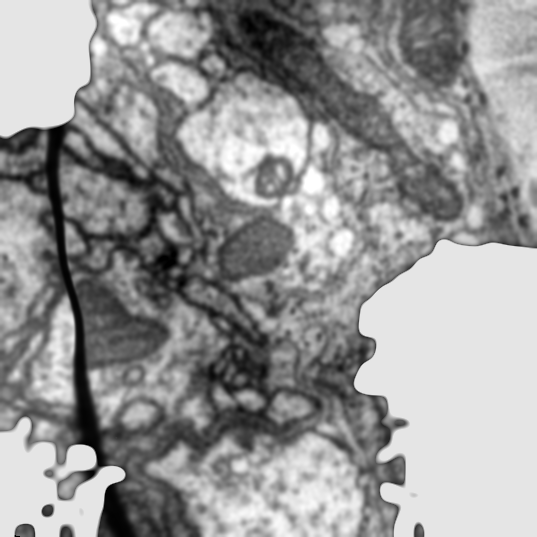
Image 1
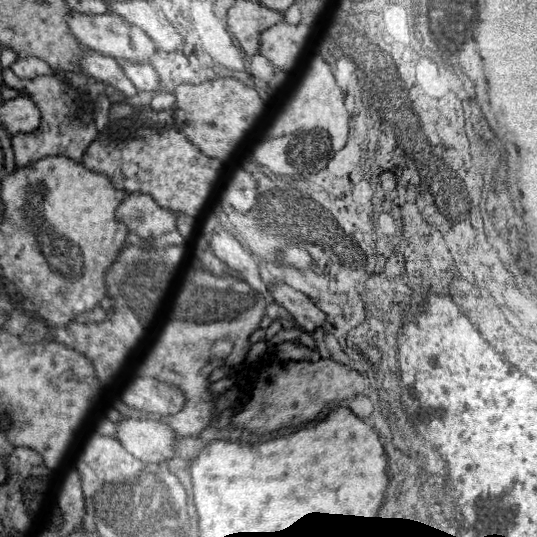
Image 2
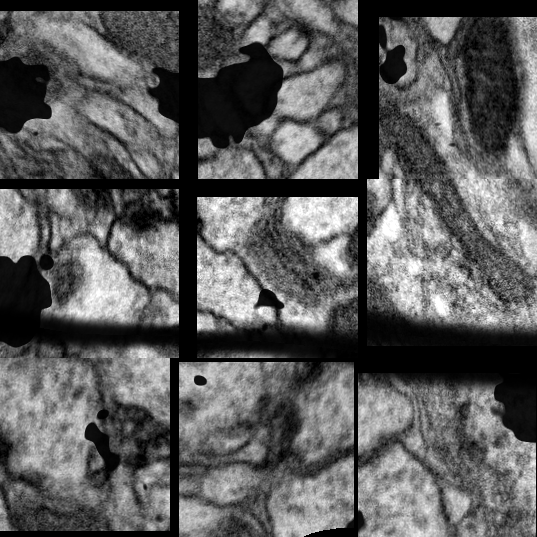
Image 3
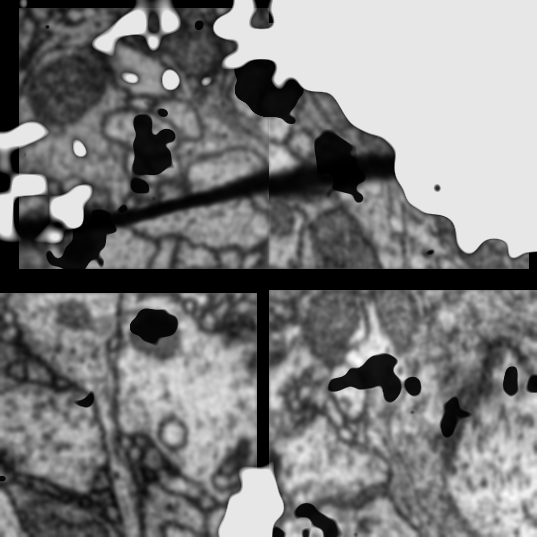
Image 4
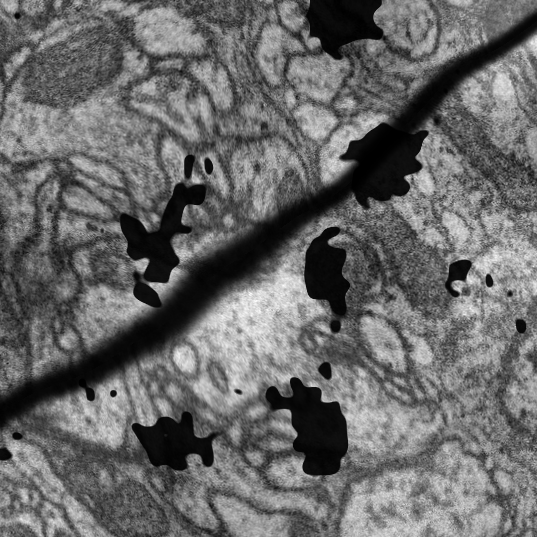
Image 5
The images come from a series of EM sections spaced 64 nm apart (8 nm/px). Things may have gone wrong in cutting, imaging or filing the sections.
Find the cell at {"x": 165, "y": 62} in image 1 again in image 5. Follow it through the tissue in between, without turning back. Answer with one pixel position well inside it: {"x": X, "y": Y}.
{"x": 314, "y": 121}

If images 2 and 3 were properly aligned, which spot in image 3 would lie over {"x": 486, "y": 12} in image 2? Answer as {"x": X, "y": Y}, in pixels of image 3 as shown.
{"x": 526, "y": 99}

